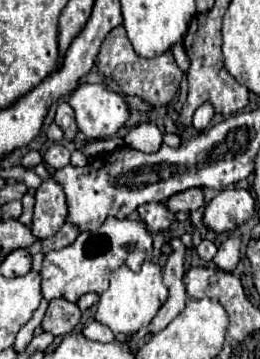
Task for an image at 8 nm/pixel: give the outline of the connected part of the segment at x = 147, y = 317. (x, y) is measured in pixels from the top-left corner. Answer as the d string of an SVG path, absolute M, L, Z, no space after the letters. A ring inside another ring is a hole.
M145 261L141 273L135 273L127 265L121 265L117 271L113 271L109 289L103 291L99 297L95 319L99 323L105 323L113 333L135 333L151 323L151 319L157 315L167 299L169 291L163 285L163 273L157 263Z

